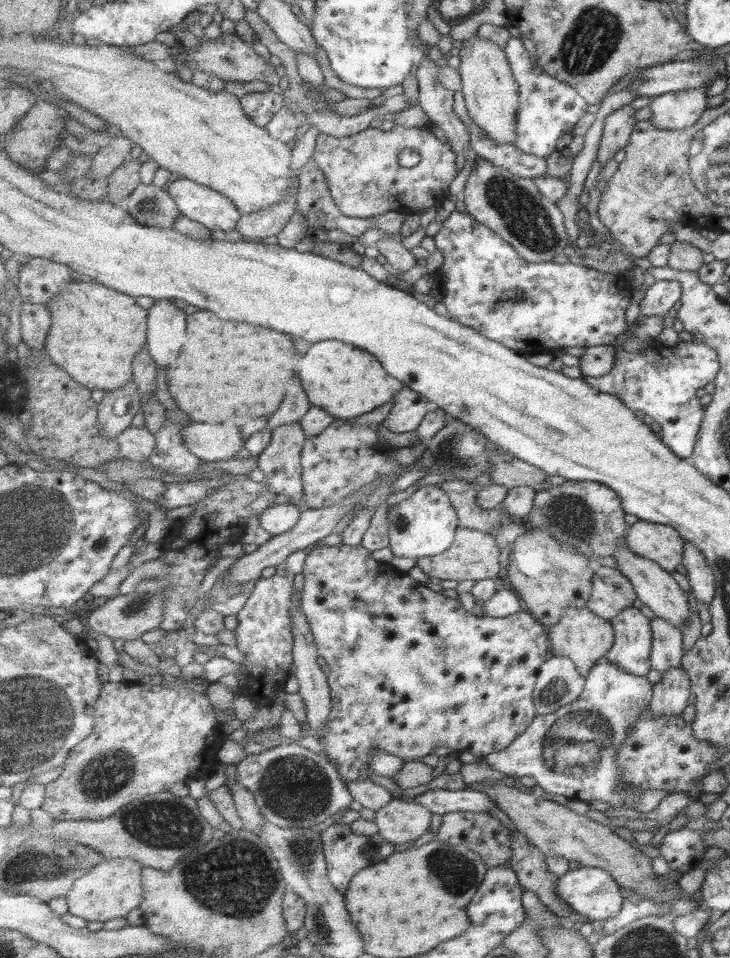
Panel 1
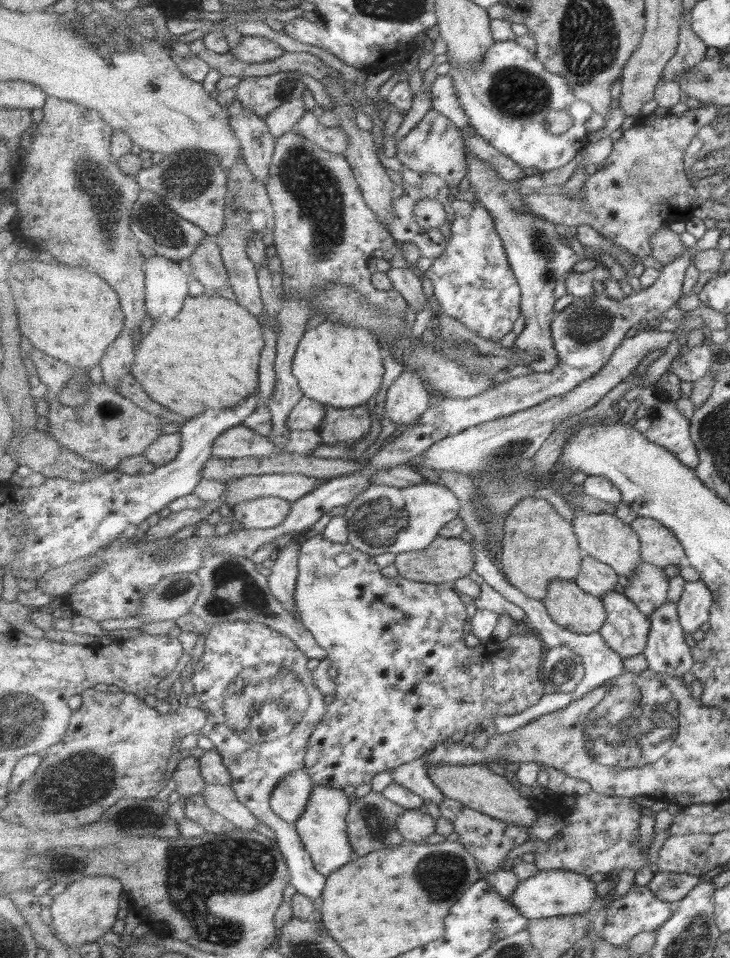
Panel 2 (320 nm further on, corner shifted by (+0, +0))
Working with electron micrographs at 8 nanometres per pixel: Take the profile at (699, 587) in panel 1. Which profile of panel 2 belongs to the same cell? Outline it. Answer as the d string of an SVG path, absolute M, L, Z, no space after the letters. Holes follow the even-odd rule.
M700 579L687 581L684 593L679 599L678 614L685 634L693 634L710 620L713 606L713 593Z

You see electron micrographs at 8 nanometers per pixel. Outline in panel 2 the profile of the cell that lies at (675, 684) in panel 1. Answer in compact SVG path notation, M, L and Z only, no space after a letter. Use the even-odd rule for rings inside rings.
M667 601L651 616L652 629L644 655L649 668L658 673L677 675L691 672L694 665L692 648L685 642L685 631L681 626L678 605Z

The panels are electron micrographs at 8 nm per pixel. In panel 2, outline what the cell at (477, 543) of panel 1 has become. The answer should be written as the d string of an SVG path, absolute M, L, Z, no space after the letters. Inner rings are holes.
M437 537L432 545L425 550L409 551L397 555L394 566L398 574L403 578L413 579L426 583L450 583L453 584L459 578L465 578L473 572L476 558L473 556L471 542L459 539L459 537Z

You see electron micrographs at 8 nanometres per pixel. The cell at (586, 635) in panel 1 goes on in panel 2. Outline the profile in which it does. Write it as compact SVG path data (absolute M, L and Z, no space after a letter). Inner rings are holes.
M553 579L548 588L548 596L542 600L546 604L548 614L552 620L562 627L572 630L577 634L591 634L599 632L608 618L608 611L602 598L589 594L583 590L574 580Z

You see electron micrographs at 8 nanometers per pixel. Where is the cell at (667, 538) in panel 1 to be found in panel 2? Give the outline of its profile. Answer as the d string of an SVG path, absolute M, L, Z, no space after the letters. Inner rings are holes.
M637 516L630 525L640 535L642 560L665 568L688 561L684 546L676 534L654 518Z

